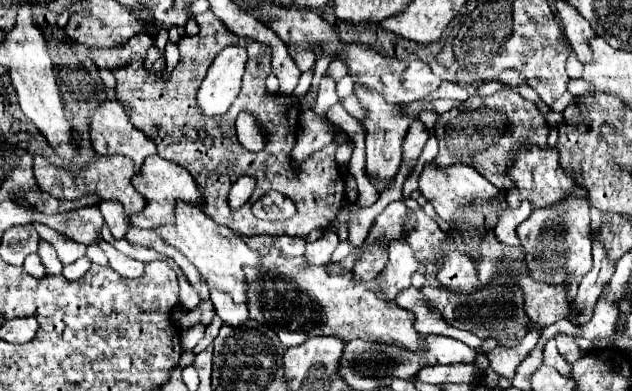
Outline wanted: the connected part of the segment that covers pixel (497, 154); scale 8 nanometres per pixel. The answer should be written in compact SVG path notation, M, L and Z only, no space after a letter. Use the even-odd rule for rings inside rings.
M503 88L489 96L487 102L471 96L461 102L461 106L439 114L435 122L435 136L439 140L439 154L435 158L437 166L467 164L483 174L491 184L501 186L501 190L509 190L515 188L515 182L511 182L507 170L511 168L511 162L515 162L519 146L523 146L523 142L547 146L549 124L533 102L515 94L511 88Z

